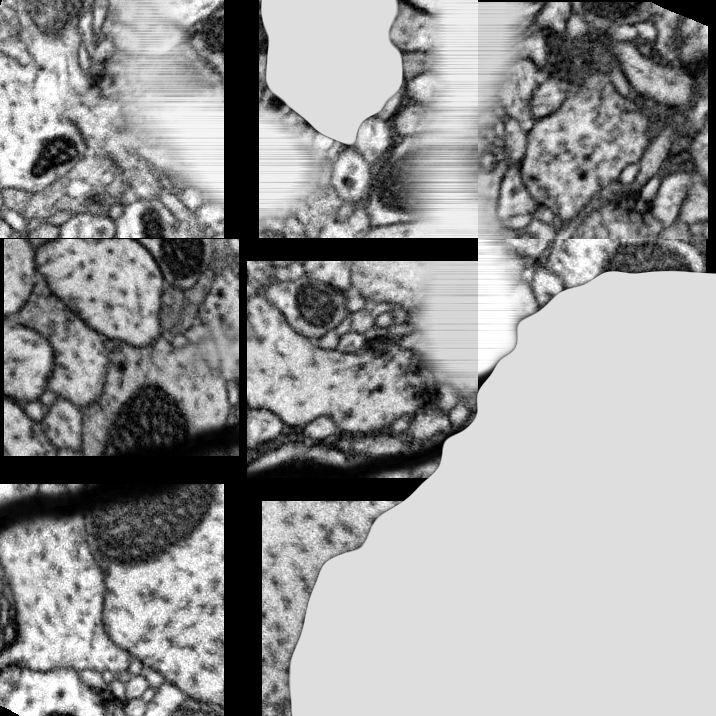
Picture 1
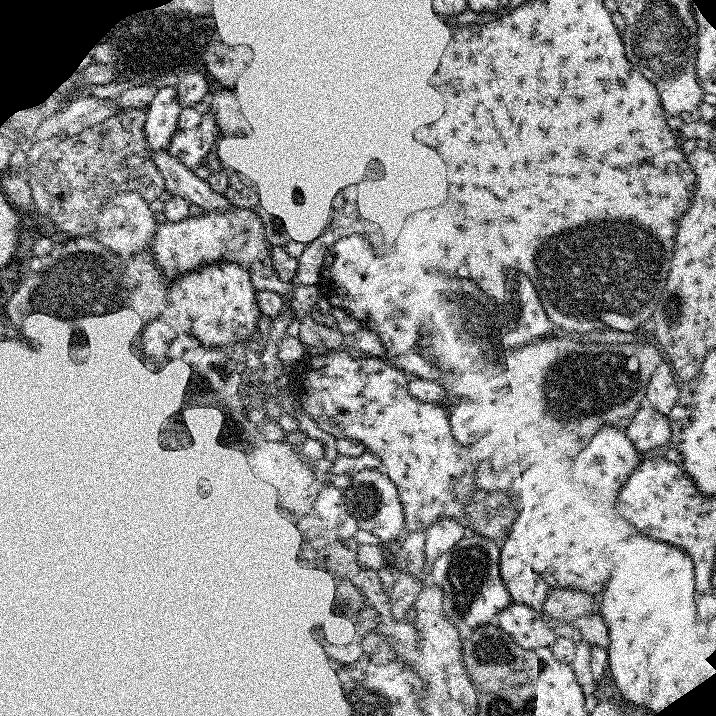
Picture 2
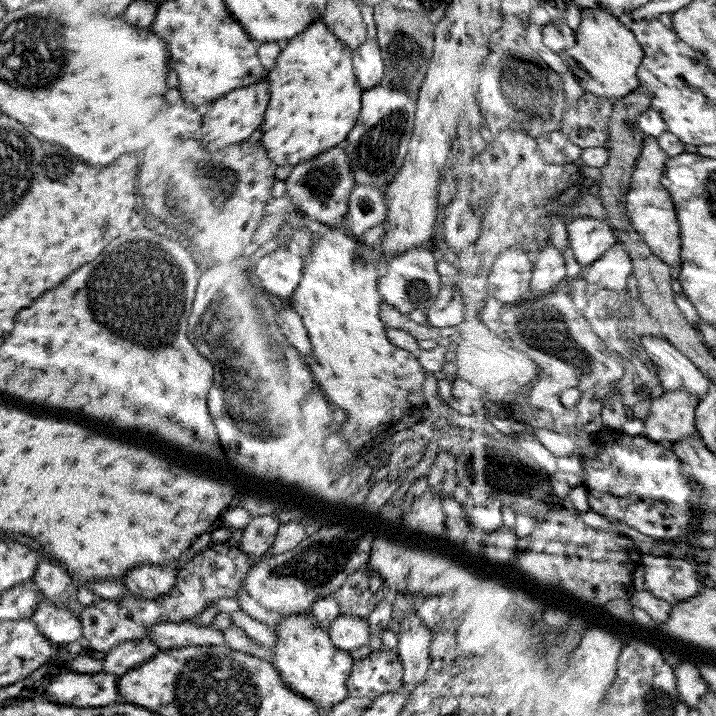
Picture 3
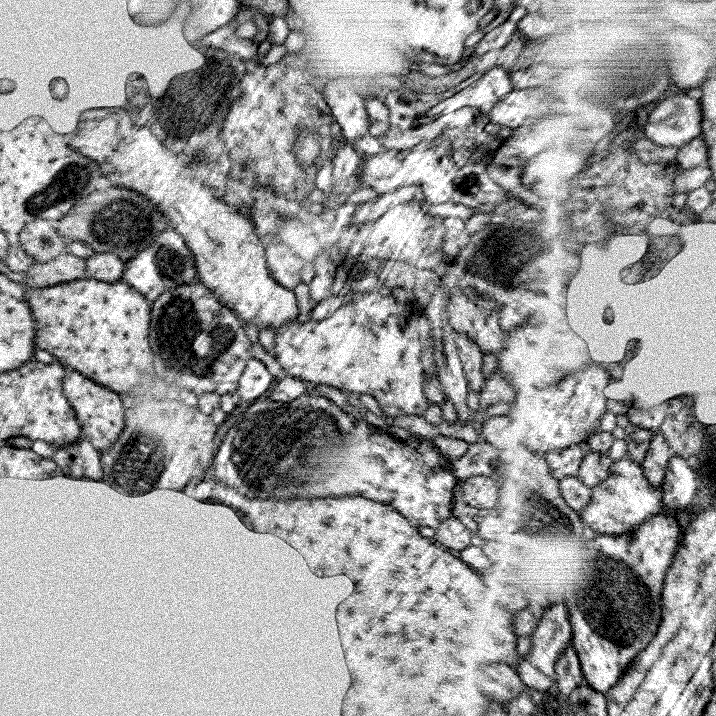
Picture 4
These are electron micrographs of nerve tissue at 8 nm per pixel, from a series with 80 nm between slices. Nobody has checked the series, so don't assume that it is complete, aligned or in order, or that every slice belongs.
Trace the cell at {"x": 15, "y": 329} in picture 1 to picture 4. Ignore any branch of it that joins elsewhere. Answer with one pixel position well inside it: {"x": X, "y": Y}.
{"x": 31, "y": 404}

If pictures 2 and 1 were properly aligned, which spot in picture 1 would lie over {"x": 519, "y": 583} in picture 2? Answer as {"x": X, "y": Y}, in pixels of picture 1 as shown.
{"x": 130, "y": 254}

